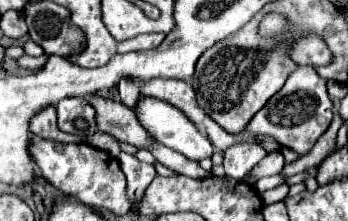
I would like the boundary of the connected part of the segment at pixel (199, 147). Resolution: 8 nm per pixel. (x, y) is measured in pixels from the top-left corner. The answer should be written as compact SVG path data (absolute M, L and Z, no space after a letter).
M141 95L141 97L137 99L137 105L133 107L133 113L137 115L137 119L139 119L139 123L145 127L145 131L147 131L157 143L161 143L161 145L165 145L165 147L169 147L169 149L173 149L173 151L177 151L177 153L181 153L181 155L185 155L185 157L189 157L189 159L195 159L195 161L201 161L203 157L211 157L213 145L211 145L209 137L207 137L205 133L201 133L201 131L197 129L197 125L191 123L191 121L183 115L183 111L179 111L175 105L165 103L165 101L161 101L161 99L155 99L155 97L145 97L145 95Z

